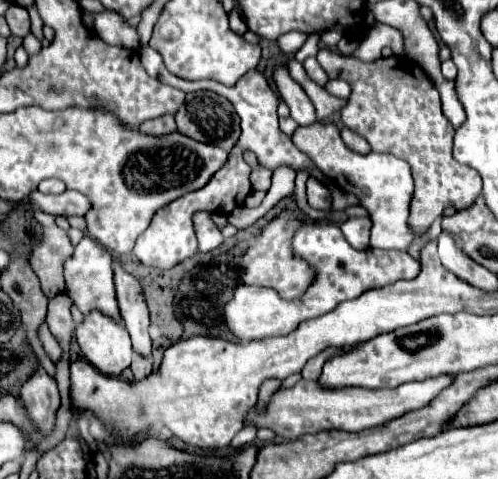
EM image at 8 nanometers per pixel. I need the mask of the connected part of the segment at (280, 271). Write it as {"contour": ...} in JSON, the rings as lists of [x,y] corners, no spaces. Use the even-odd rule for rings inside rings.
{"contour":[[[290,210],[283,211],[279,217],[265,227],[259,239],[247,249],[243,255],[243,273],[241,279],[245,285],[261,285],[275,289],[283,299],[295,299],[305,293],[305,289],[313,283],[313,269],[291,251],[291,237],[301,227],[304,218],[292,218]],[[291,221],[291,223],[289,223]]]}

